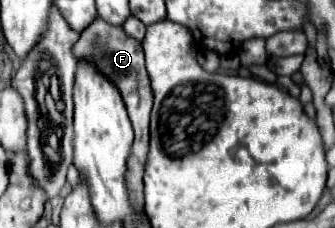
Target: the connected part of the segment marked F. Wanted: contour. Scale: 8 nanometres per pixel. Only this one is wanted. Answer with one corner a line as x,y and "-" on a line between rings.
95,18
75,42
73,56
81,62
93,64
97,72
109,78
109,82
123,96
123,102
127,106
127,112
135,130
135,142
131,150
131,172
127,172
127,184
131,184
131,192
135,192
135,204
139,204
139,210
143,210
143,180
141,178
143,178
143,164
149,152
149,112
153,106
153,92
151,92
149,76
145,70
143,46
135,38
127,36
123,26
113,26
105,22
103,18

